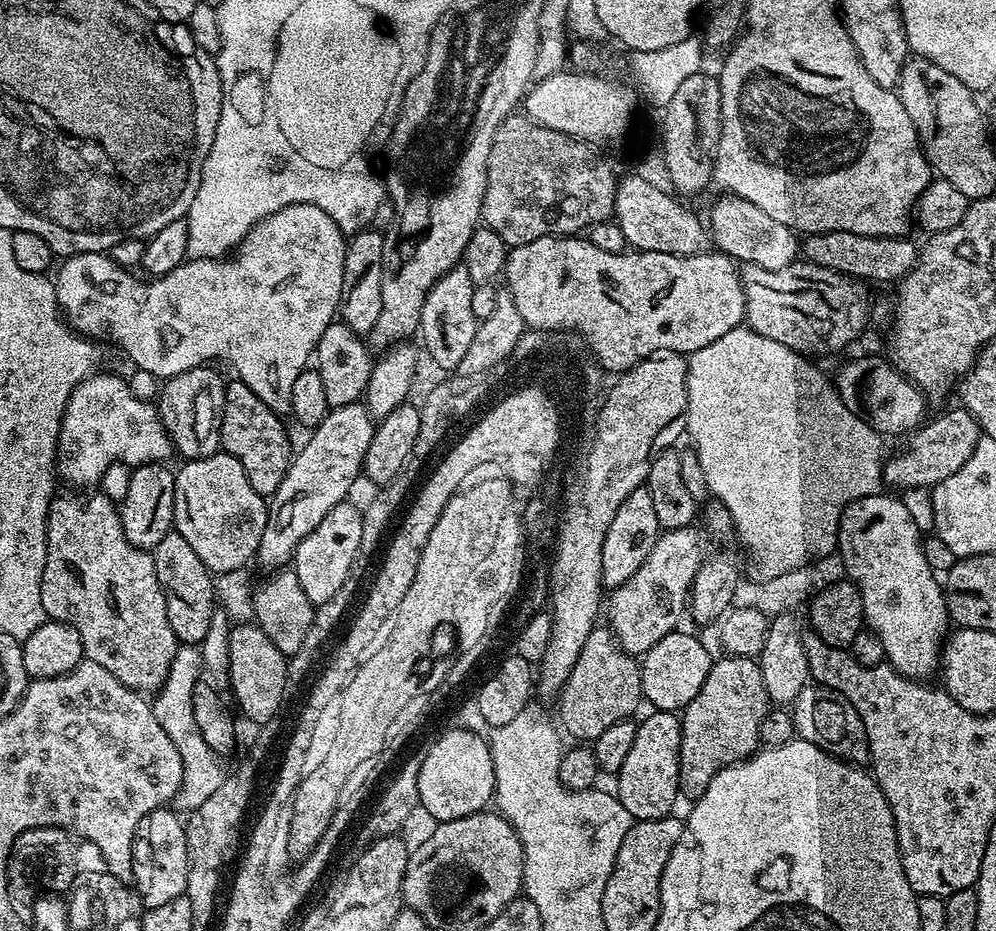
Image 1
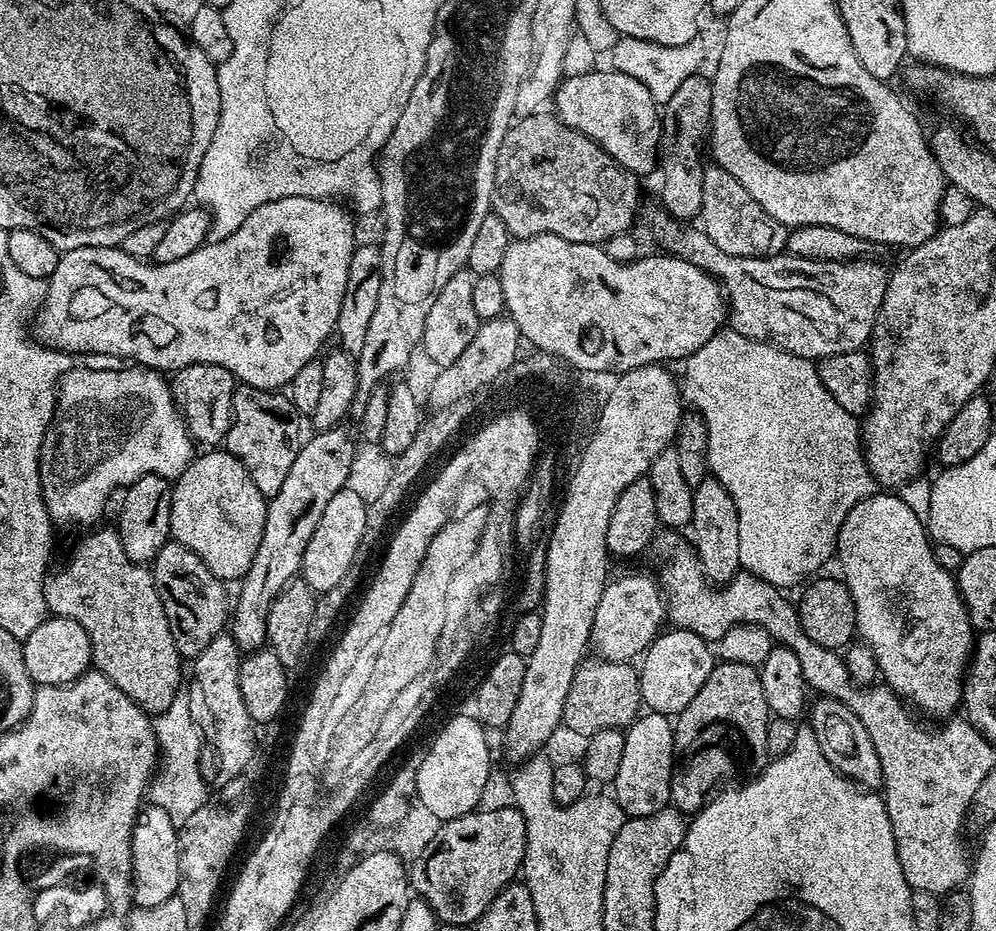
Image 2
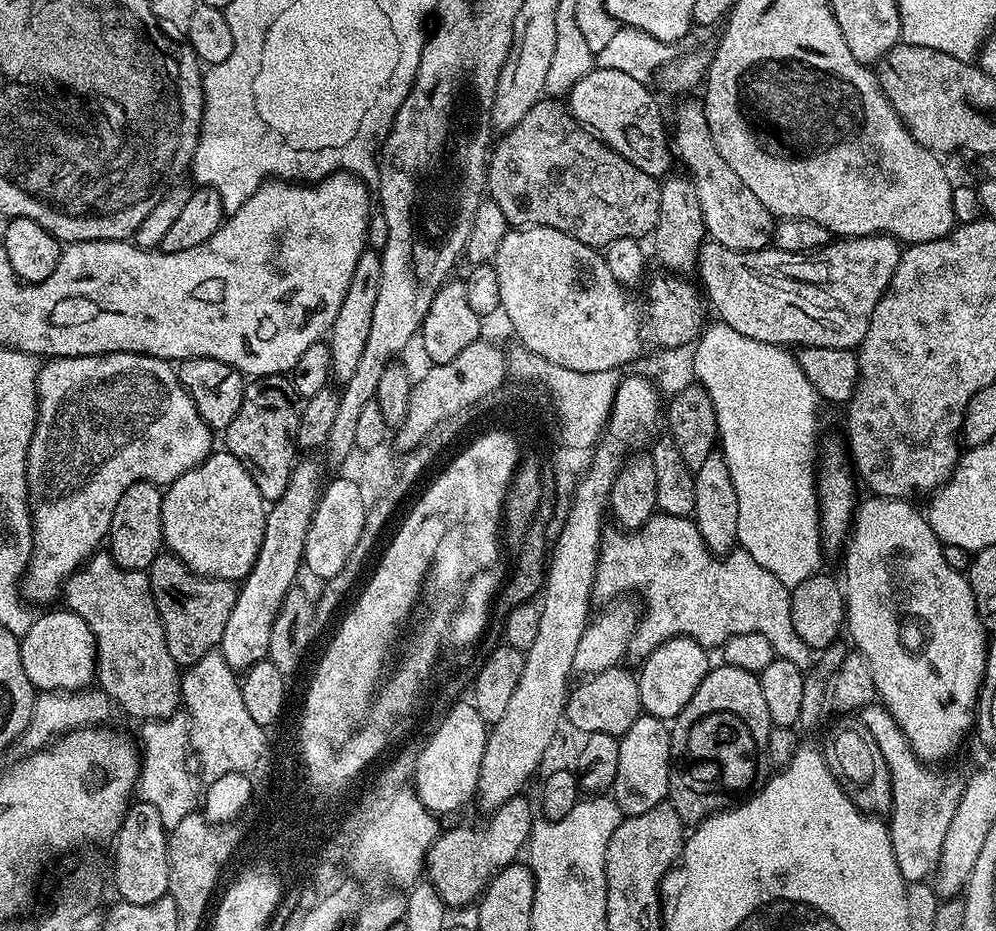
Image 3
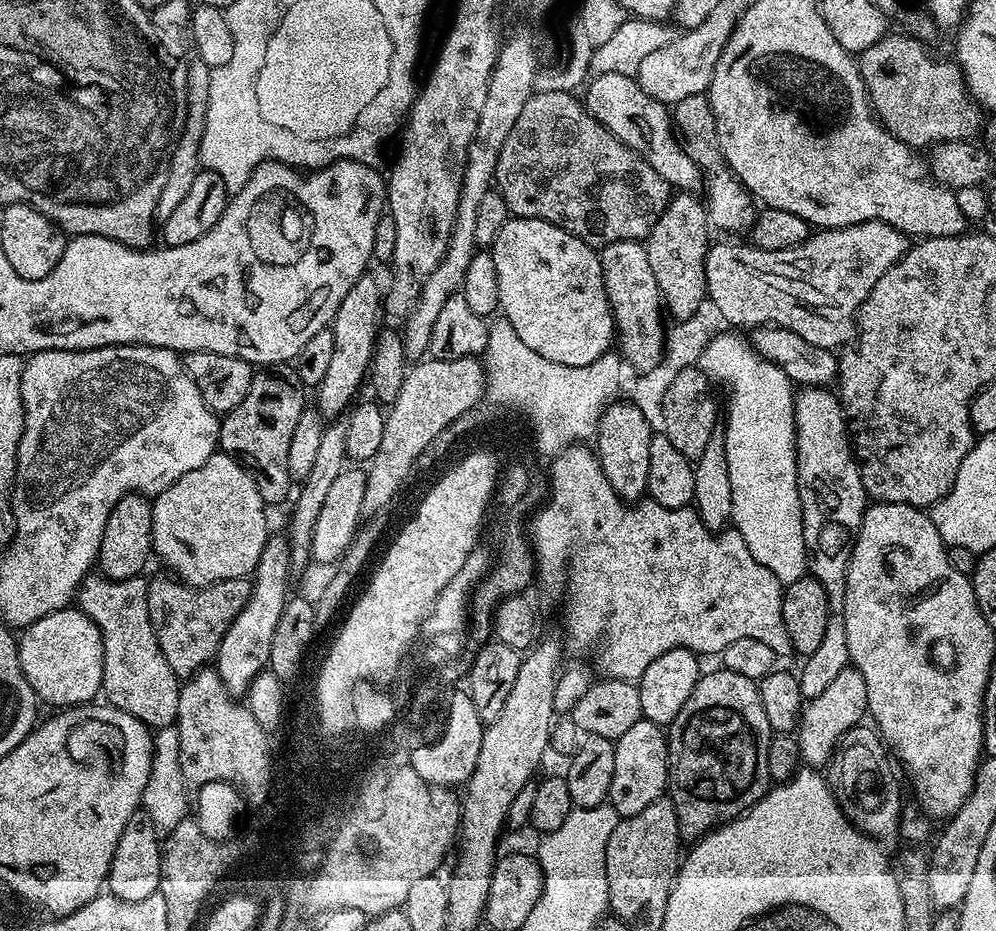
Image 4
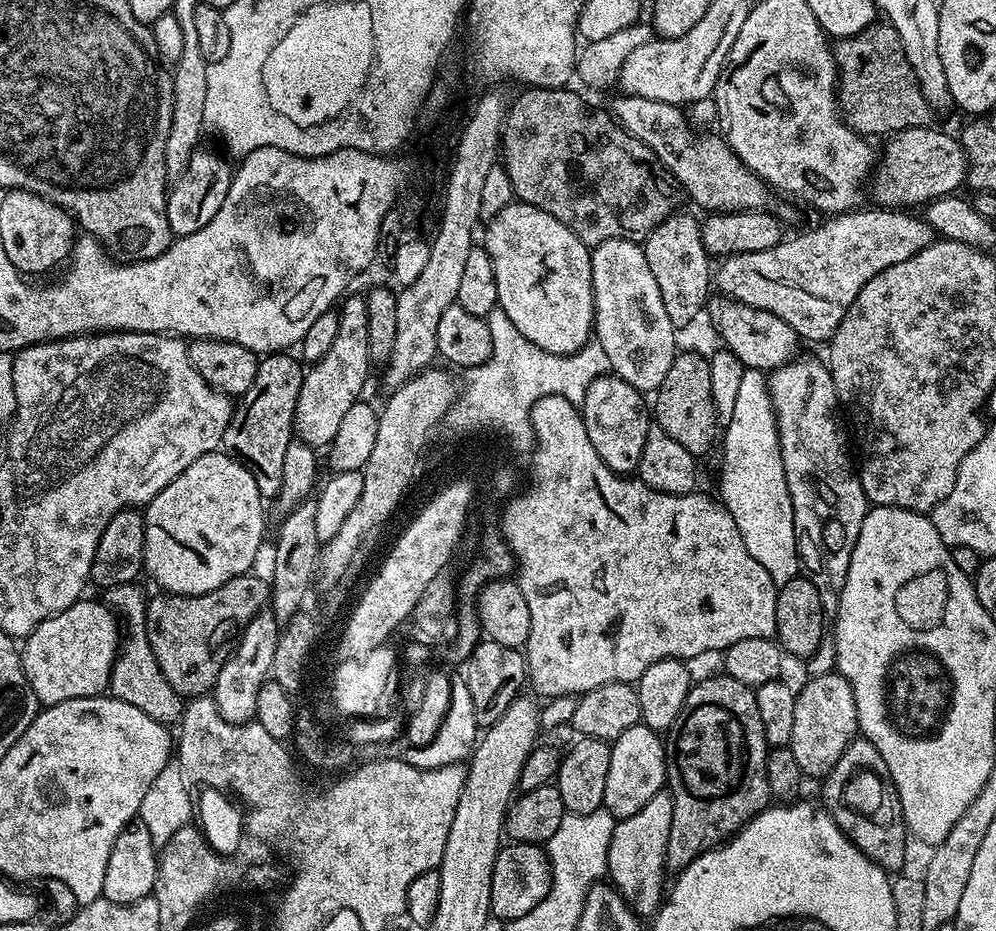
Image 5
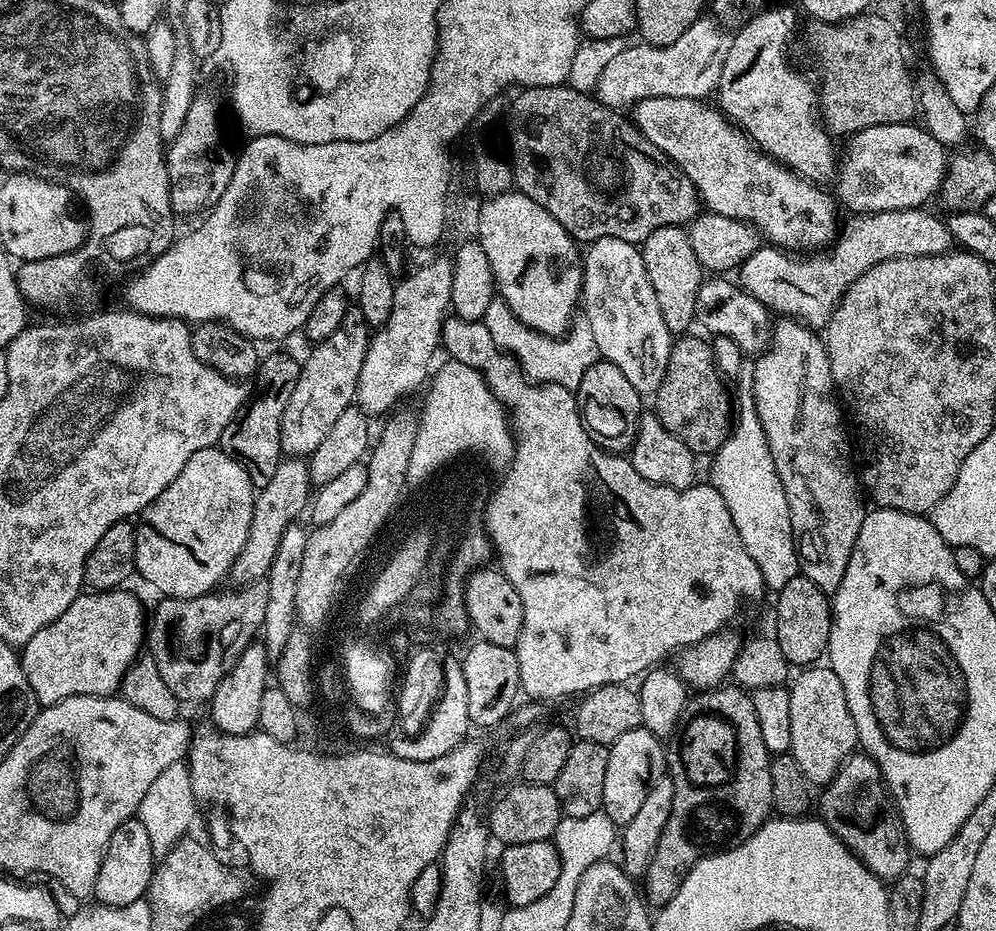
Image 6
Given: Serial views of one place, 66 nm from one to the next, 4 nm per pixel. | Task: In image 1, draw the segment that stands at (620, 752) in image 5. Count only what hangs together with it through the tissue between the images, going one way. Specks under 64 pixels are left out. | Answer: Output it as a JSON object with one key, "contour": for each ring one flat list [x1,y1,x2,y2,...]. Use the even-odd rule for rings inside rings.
{"contour":[[649,711,649,716,636,725,634,743,630,746,630,754,626,754,626,762,622,762,622,770,615,777,615,795,619,796,622,806,632,815,633,821,653,820,669,815,676,804,676,796,680,792,680,716,675,712]]}

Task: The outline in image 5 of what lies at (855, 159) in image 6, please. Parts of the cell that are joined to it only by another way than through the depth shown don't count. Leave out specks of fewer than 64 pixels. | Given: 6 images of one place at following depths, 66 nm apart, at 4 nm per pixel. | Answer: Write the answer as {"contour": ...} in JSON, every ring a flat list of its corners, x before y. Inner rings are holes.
{"contour":[[933,126,908,128,895,133,887,141,884,156,879,157,874,177,870,182,870,196,879,205,905,209,910,204,926,206,942,196,953,195,963,187,968,175,968,156,959,139,948,132,939,132]]}

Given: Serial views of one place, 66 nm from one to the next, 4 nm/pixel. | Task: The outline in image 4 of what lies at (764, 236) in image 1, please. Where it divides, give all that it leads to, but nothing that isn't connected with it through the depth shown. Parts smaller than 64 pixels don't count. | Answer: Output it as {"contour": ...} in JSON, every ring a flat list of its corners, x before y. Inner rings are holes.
{"contour":[[706,94,690,95,672,108,673,129,683,150,700,168,704,187,704,205,708,211,709,223,728,232,749,231,758,212,754,198,740,180,733,174,718,143,717,127,713,110]]}

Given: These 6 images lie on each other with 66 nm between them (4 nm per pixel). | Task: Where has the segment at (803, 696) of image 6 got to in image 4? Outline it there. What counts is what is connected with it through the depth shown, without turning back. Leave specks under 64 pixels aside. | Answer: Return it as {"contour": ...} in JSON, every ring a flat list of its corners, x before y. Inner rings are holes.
{"contour":[[843,668,828,683,826,690,822,690,822,694,811,697,803,705,794,733,800,747,801,761,813,770,823,769,831,761,832,753,836,751,846,730,857,727,863,721,860,719,865,719,867,711,866,682,856,668]]}

